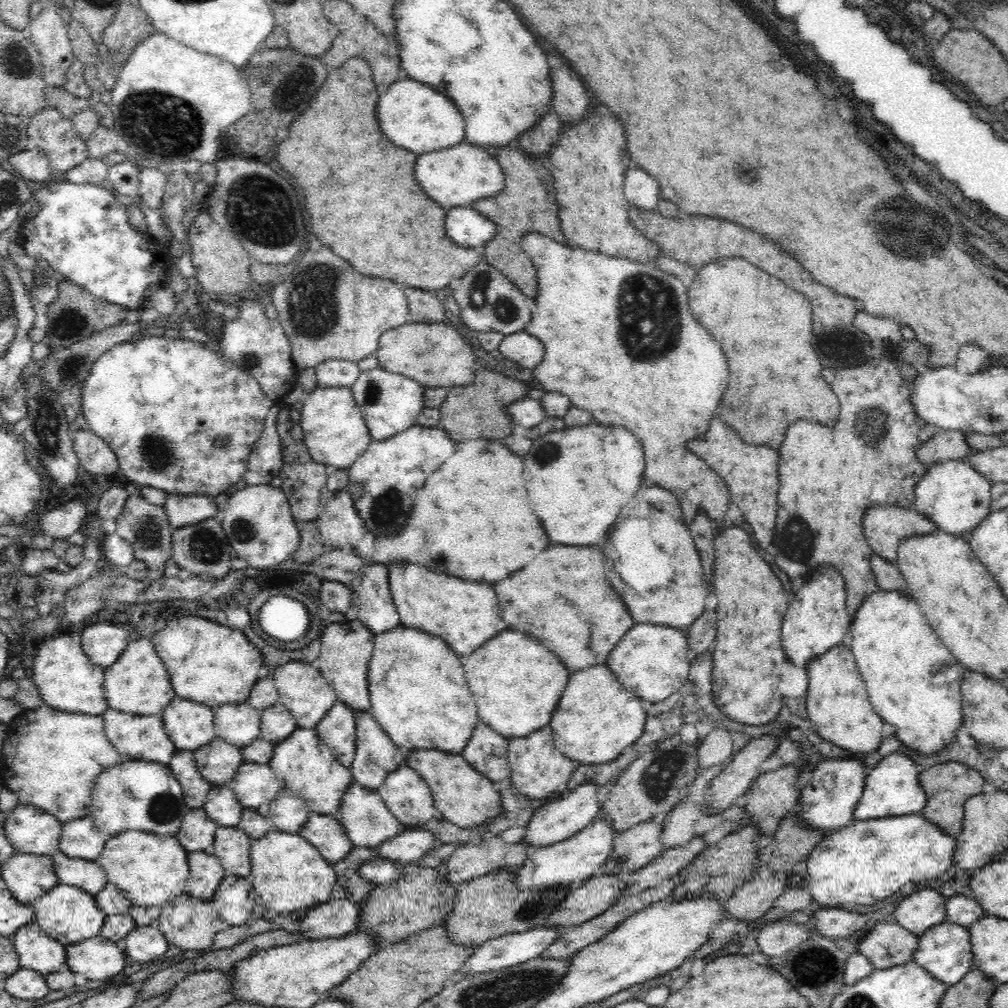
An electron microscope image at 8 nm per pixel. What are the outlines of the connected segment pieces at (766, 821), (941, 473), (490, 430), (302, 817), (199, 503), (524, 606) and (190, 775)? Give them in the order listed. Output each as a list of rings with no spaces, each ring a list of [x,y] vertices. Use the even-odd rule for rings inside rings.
[[[788,764],[788,766],[782,765],[776,771],[762,773],[752,782],[752,786],[748,790],[748,794],[751,796],[744,807],[754,821],[751,824],[760,831],[760,834],[774,835],[784,817],[796,809],[802,790],[796,785],[798,777],[798,768],[794,764]]]
[[[966,460],[929,463],[926,474],[915,486],[915,509],[949,534],[970,534],[991,513],[991,486],[992,482]]]
[[[480,366],[472,383],[448,389],[446,400],[439,406],[441,417],[438,426],[455,442],[480,438],[504,442],[507,436],[512,435],[512,428],[516,425],[507,414],[507,406],[526,397],[527,391],[524,382],[506,378],[504,373],[491,372],[490,367]]]
[[[283,789],[264,812],[272,820],[274,830],[285,833],[299,833],[311,813],[307,803],[287,789]]]
[[[204,494],[169,495],[163,505],[173,529],[220,516],[215,498]]]
[[[548,546],[536,560],[498,582],[494,588],[504,622],[514,630],[534,636],[540,644],[556,652],[570,672],[592,664],[604,664],[616,642],[634,626],[624,602],[620,596],[614,596],[604,576],[604,558],[598,548]],[[568,604],[572,610],[566,612]]]
[[[177,750],[168,766],[181,784],[185,804],[191,810],[203,807],[213,785],[198,771],[193,751]]]

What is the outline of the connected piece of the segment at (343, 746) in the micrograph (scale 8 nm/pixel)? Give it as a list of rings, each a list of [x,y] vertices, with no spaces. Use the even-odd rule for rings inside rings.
[[[338,700],[316,728],[319,739],[331,749],[339,765],[351,770],[356,754],[355,711]]]

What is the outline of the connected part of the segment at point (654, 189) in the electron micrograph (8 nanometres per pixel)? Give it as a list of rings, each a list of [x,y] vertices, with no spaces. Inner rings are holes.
[[[641,167],[626,171],[623,193],[625,199],[639,209],[655,209],[659,204],[658,182]]]

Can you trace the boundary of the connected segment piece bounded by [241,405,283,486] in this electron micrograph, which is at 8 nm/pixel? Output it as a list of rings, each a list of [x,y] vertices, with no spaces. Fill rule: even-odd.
[[[273,405],[265,420],[265,427],[252,446],[248,459],[248,468],[241,485],[268,485],[275,476],[279,476],[283,463],[283,452],[276,419],[282,409]]]

